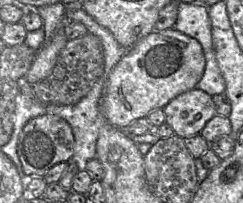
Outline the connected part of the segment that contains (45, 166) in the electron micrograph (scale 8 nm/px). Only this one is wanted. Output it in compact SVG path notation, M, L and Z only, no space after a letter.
M46 114L32 118L25 124L18 138L17 153L27 176L43 177L54 165L72 160L74 146L70 125L58 116Z

